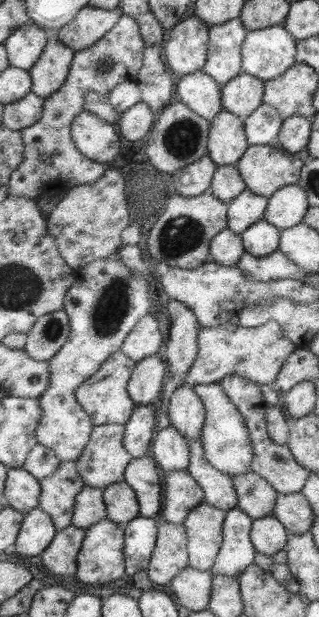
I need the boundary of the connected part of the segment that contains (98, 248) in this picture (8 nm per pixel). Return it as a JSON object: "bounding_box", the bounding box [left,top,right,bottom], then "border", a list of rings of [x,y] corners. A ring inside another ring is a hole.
{"bounding_box":[47,162,131,271],"border":[[[109,162],[109,166],[110,168],[103,173],[103,177],[94,183],[72,187],[69,195],[62,199],[61,203],[57,205],[57,209],[47,219],[49,232],[55,237],[57,248],[75,271],[80,266],[88,265],[98,259],[115,256],[121,248],[123,231],[130,225],[131,213],[127,197],[125,197],[125,187],[127,187],[125,179],[119,171],[115,170],[111,162]]]}

